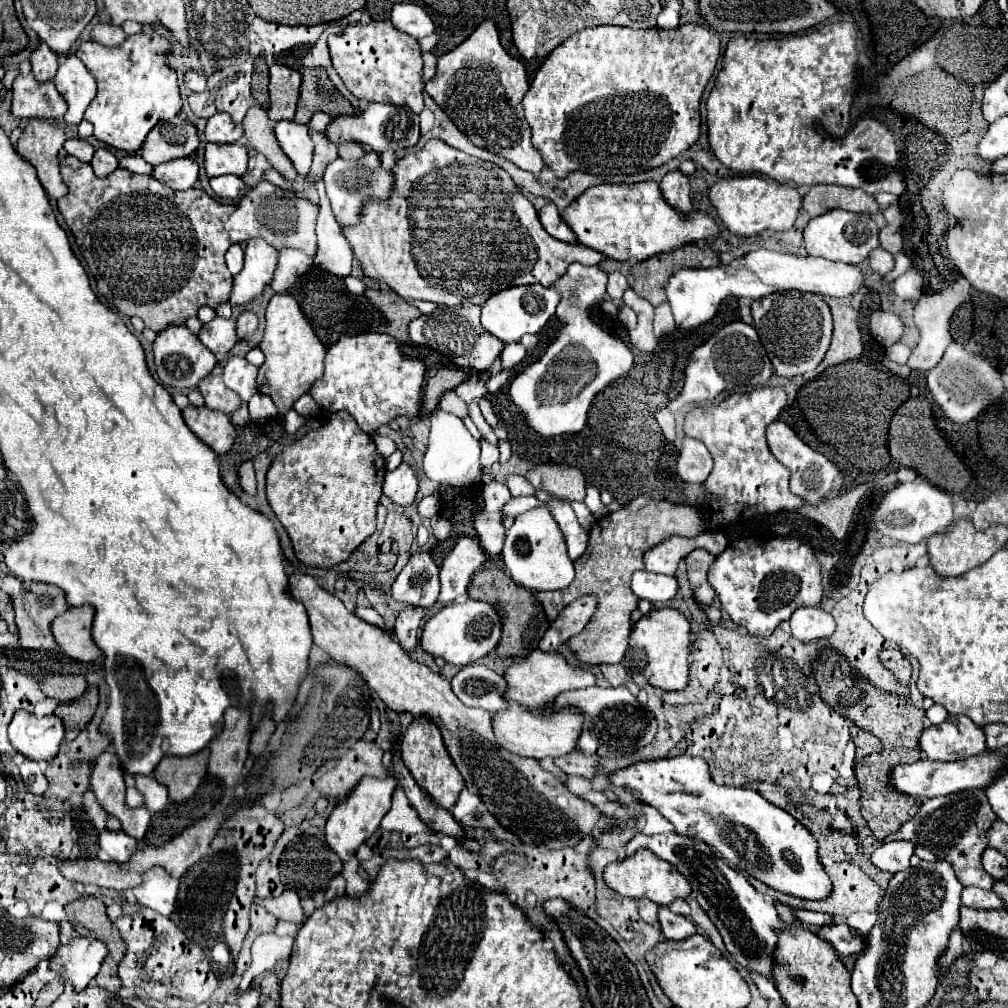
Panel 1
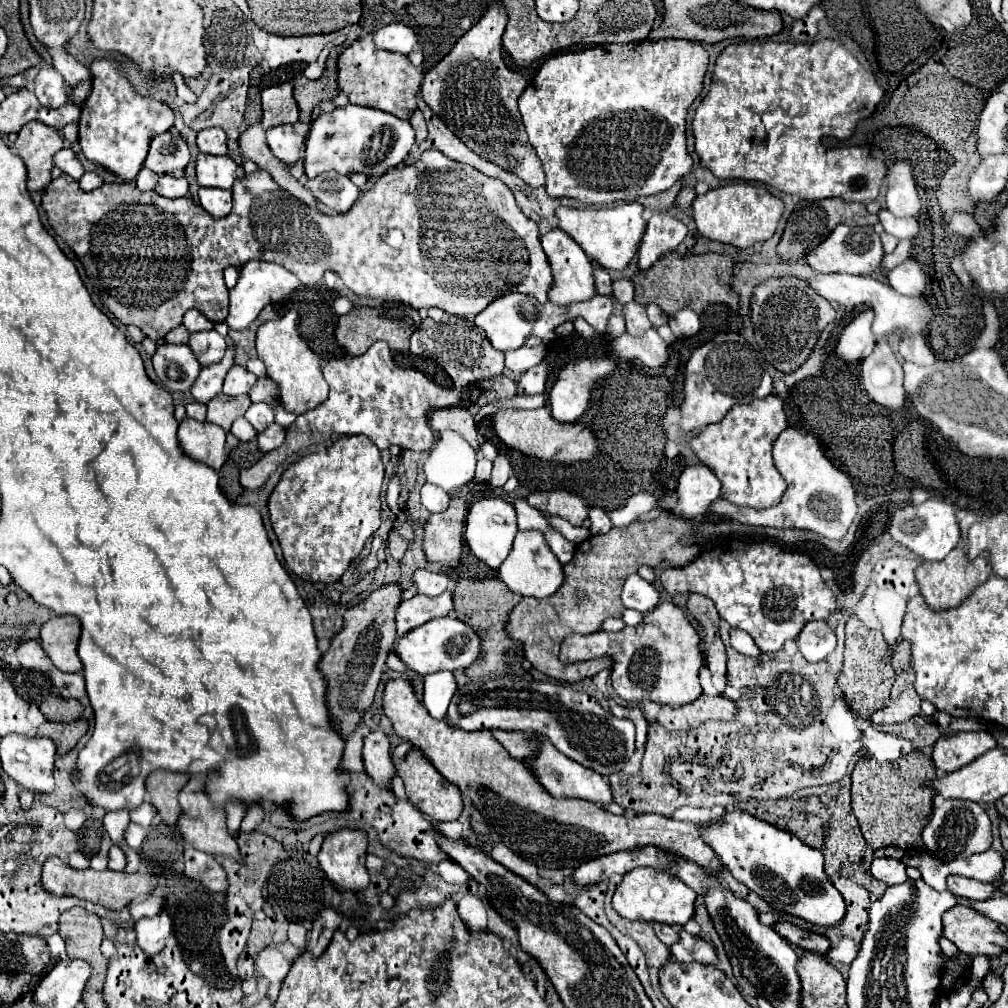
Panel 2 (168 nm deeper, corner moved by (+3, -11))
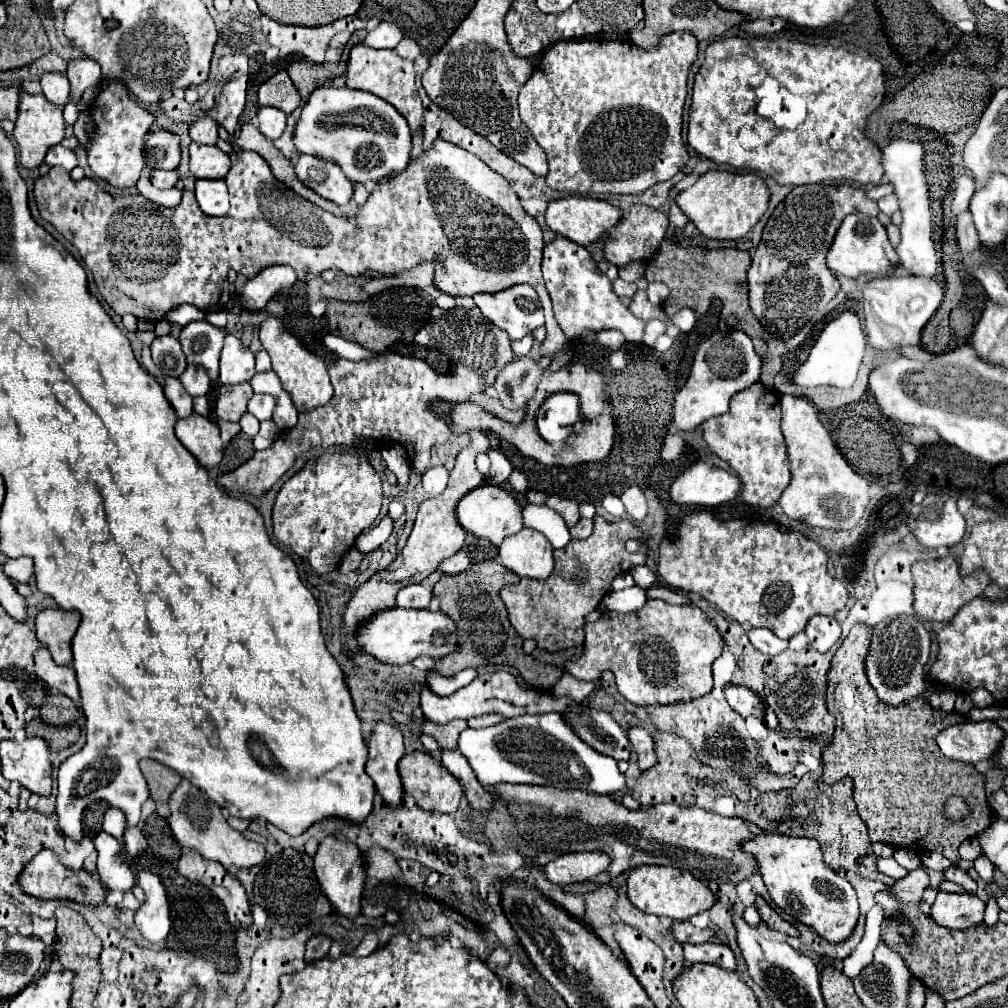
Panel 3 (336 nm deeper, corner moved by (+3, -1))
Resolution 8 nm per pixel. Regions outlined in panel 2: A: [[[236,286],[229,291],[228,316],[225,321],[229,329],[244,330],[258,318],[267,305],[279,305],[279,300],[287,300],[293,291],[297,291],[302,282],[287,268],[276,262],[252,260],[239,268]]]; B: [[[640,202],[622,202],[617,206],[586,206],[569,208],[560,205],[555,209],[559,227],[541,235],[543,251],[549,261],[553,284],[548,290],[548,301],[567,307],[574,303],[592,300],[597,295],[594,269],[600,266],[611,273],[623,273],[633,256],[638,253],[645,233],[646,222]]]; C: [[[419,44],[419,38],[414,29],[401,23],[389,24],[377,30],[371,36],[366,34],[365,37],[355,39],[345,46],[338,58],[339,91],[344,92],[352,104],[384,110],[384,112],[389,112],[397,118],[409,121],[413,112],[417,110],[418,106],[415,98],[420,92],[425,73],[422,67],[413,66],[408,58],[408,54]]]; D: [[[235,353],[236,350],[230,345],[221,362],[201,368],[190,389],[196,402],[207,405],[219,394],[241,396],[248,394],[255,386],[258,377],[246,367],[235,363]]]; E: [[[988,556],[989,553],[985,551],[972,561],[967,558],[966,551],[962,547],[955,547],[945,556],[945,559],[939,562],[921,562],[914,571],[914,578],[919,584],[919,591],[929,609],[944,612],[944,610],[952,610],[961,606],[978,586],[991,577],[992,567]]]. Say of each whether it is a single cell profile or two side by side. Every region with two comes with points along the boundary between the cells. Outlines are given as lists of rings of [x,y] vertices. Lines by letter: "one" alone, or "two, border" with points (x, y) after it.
A: one
B: two, border (558, 228), (564, 231), (595, 264)
C: two, border (371, 36), (376, 47), (407, 55)
D: two, border (234, 362), (228, 368), (223, 378), (222, 393)
E: one

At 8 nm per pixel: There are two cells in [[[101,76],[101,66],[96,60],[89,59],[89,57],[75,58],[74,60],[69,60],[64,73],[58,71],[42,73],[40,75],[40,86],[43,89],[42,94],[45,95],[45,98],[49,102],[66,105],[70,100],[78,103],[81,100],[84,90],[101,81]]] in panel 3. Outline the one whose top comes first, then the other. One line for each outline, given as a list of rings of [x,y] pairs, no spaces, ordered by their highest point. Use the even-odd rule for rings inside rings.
[[[89,57],[75,58],[69,60],[64,71],[66,78],[70,83],[70,99],[78,103],[86,88],[101,81],[102,70],[96,60]]]
[[[44,72],[40,75],[40,86],[45,98],[53,104],[66,105],[70,101],[70,83],[65,73]]]

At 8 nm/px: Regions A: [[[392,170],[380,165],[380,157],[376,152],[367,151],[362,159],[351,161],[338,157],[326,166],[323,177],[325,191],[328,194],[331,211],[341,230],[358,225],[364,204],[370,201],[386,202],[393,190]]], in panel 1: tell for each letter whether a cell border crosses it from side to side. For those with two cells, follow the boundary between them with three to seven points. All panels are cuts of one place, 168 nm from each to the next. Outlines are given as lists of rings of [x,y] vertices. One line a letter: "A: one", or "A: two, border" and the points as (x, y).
A: one

